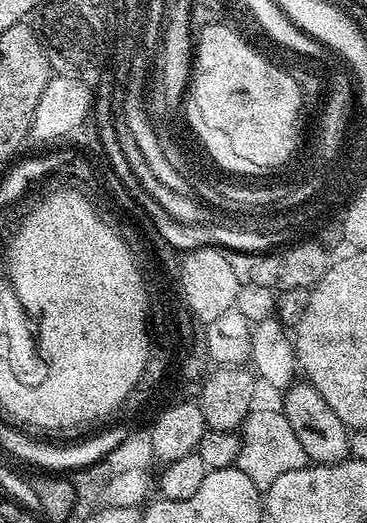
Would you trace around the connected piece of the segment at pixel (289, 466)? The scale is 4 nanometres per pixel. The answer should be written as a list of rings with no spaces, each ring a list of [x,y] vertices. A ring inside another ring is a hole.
[[[259,406],[252,410],[244,420],[238,438],[240,446],[235,466],[248,475],[261,492],[265,492],[277,478],[281,478],[281,474],[308,465],[307,455],[301,448],[297,433],[294,432],[289,418],[285,418],[285,414],[278,407]]]

